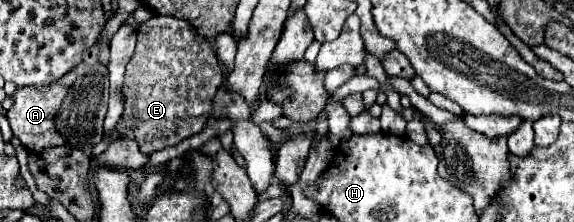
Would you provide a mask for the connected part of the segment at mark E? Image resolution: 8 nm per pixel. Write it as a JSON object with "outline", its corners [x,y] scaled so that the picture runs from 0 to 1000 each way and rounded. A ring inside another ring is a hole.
{"outline":[[[265,72],[244,117],[237,234],[220,297],[213,387],[220,468],[216,532],[209,541],[213,613],[237,631],[247,694],[307,658],[359,568],[369,514],[369,450],[387,369],[376,234],[359,171],[345,162],[321,90]],[[230,486],[237,486],[237,505],[230,505]]]}

